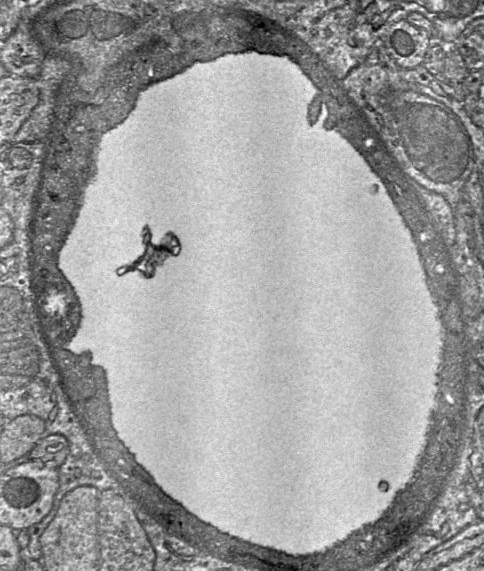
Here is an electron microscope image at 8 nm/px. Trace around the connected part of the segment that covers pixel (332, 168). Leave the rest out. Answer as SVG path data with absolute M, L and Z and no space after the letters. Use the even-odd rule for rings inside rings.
M256 52L226 54L210 62L196 62L183 73L152 84L139 94L136 105L128 117L101 137L96 155L96 172L86 186L81 210L59 255L59 268L73 286L82 310L81 323L69 343L69 349L75 354L90 352L92 365L99 365L105 370L113 427L118 437L134 454L135 459L169 496L199 519L245 541L292 555L324 552L363 525L377 521L395 494L411 479L424 449L430 418L435 408L437 374L444 340L439 309L427 287L426 275L409 228L394 206L381 179L371 170L364 158L337 131L324 128L327 114L325 106L321 108L317 123L309 124L307 109L316 95L317 88L289 58ZM380 481L389 482L389 490L382 492L379 489Z

